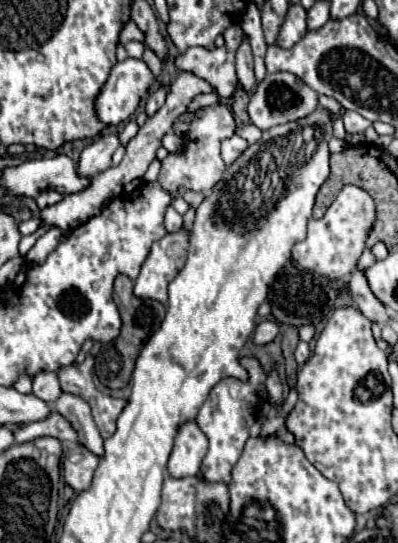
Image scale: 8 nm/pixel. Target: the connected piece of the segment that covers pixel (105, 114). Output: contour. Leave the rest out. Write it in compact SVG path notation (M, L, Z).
M127 58L117 62L95 98L95 114L105 126L119 126L129 120L137 110L141 96L147 94L151 84L149 68L143 62Z

